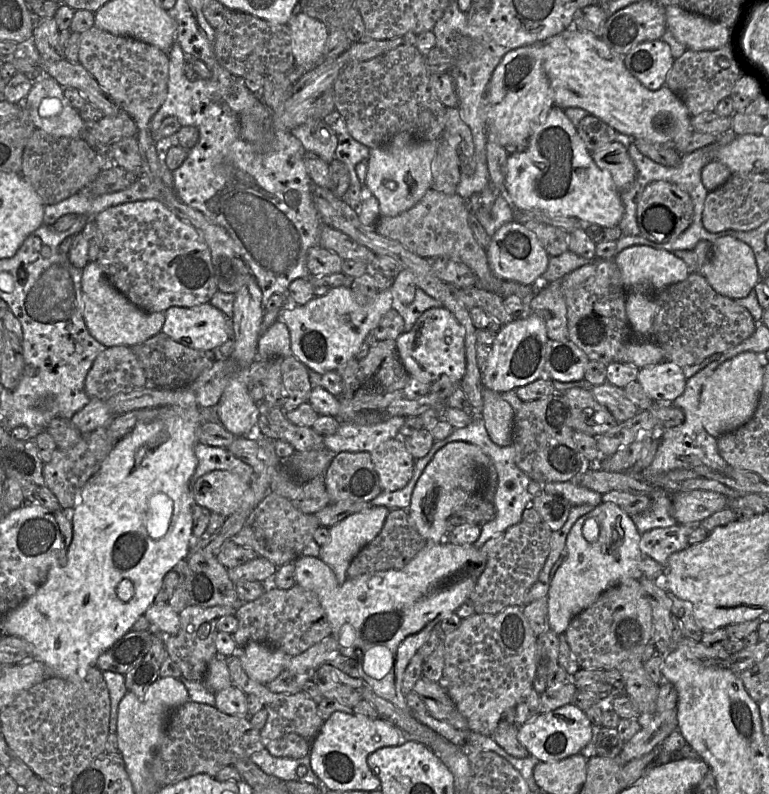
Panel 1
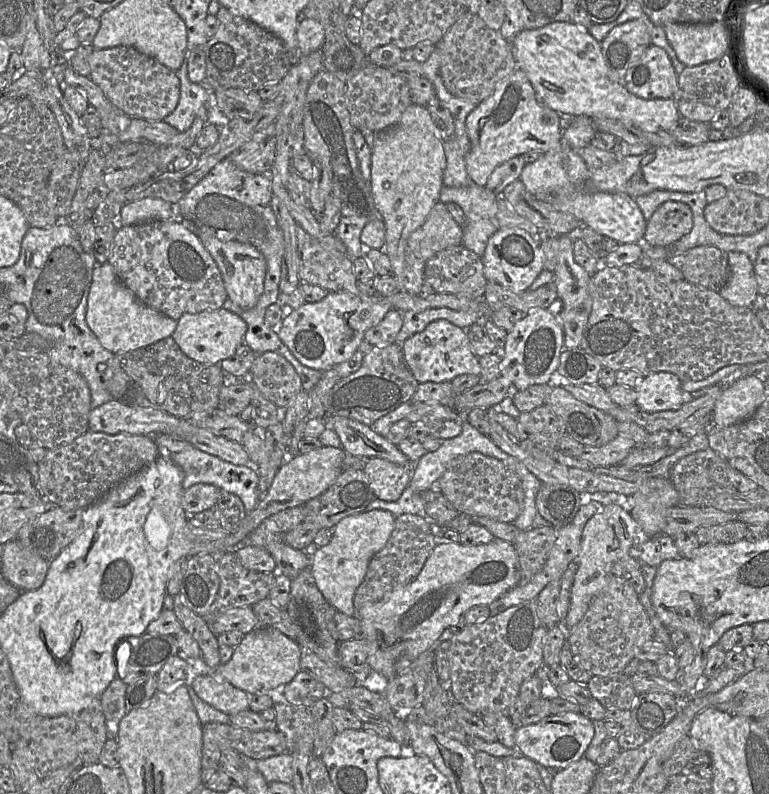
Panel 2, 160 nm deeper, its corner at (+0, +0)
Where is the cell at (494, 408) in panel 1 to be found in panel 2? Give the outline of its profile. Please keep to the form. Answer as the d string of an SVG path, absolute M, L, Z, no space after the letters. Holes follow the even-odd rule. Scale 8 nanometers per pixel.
M444 319L431 322L422 332L406 339L401 350L407 367L418 383L451 382L460 375L480 375L481 372L479 357L471 348L466 329L459 328Z

